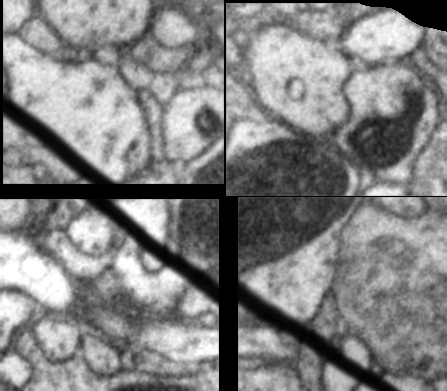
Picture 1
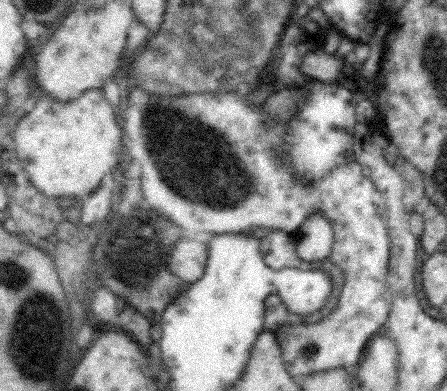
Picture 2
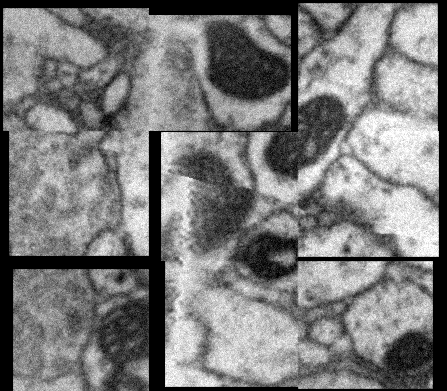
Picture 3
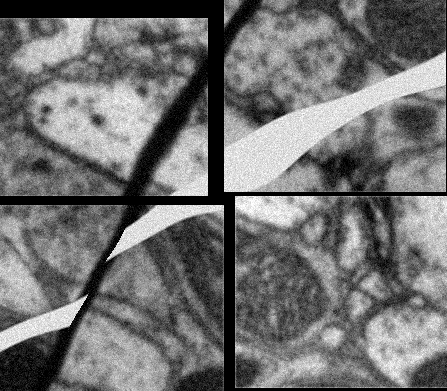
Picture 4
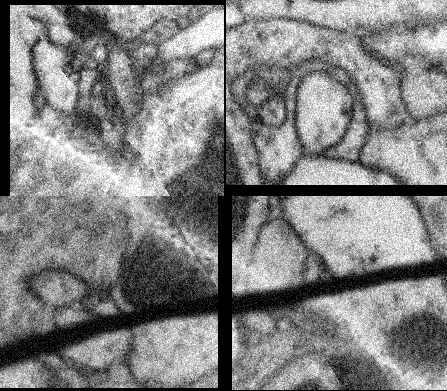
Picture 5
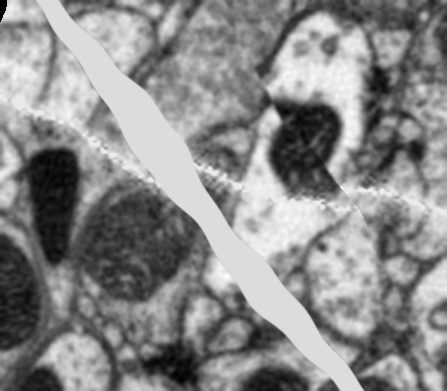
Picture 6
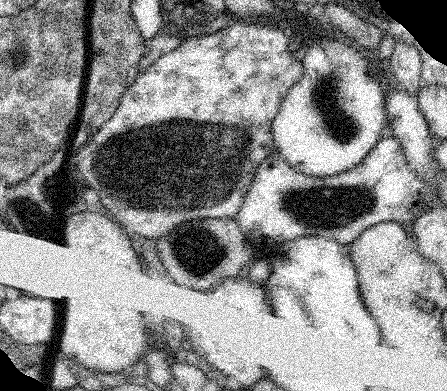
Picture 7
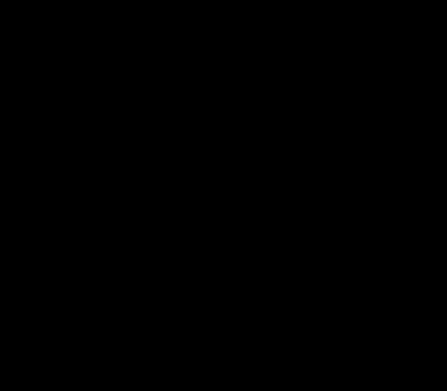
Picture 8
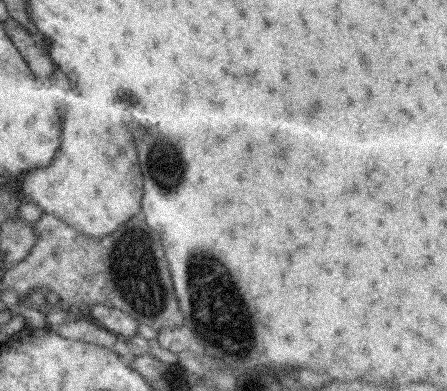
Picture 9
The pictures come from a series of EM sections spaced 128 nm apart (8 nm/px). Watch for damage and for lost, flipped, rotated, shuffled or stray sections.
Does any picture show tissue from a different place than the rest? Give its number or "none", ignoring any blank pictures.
9

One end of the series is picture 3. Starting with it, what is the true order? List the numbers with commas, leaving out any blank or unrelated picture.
3, 7, 1, 5, 2, 4, 6

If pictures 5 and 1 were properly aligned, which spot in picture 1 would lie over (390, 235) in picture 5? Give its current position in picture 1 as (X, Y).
(68, 120)

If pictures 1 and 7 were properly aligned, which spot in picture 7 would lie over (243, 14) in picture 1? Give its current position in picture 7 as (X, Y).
(113, 377)

